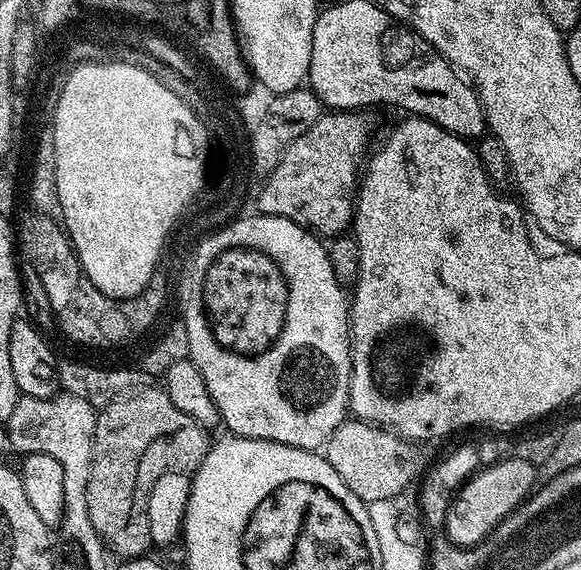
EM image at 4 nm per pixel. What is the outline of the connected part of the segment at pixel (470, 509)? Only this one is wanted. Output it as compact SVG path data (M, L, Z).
M502 458L497 463L474 472L454 493L444 527L444 533L451 544L471 548L481 543L502 520L511 512L517 511L523 501L531 495L536 484L535 465L526 458L513 459Z

